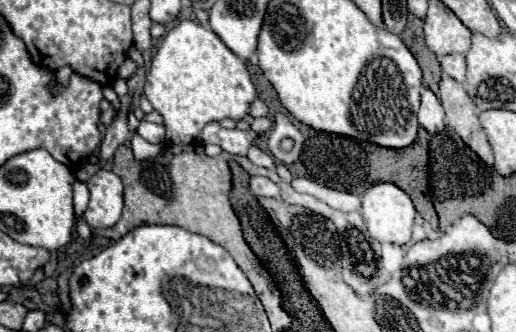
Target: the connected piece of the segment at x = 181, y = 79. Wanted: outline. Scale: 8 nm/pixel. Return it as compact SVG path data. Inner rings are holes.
M179 21L173 29L169 29L165 39L161 41L157 55L151 61L143 93L153 109L159 111L165 119L167 143L191 143L211 121L221 121L227 117L241 121L249 113L249 105L257 97L257 89L245 63L211 29L205 29L197 21Z

